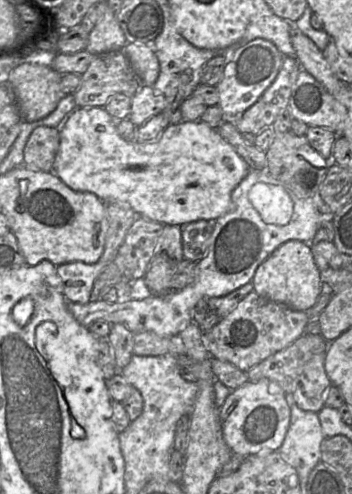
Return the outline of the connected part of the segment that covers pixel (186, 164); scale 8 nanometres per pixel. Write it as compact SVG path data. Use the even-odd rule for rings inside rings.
M74 107L65 118L60 127L60 144L55 157L53 172L72 190L78 192L91 192L103 202L118 202L128 205L138 216L149 220L160 222L164 225L184 226L190 222L205 219L216 221L232 208L231 193L242 181L249 171L246 161L235 151L235 149L219 134L217 129L209 127L201 120L181 121L177 124L169 124L158 139L154 142L139 143L127 141L117 131L117 121L105 110L104 107Z

